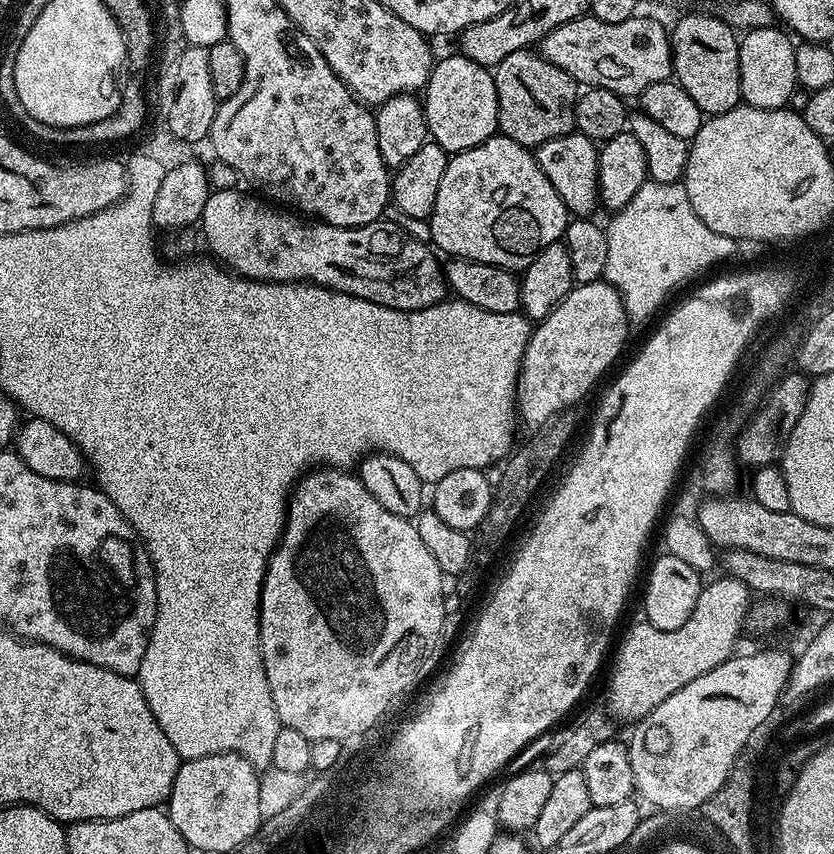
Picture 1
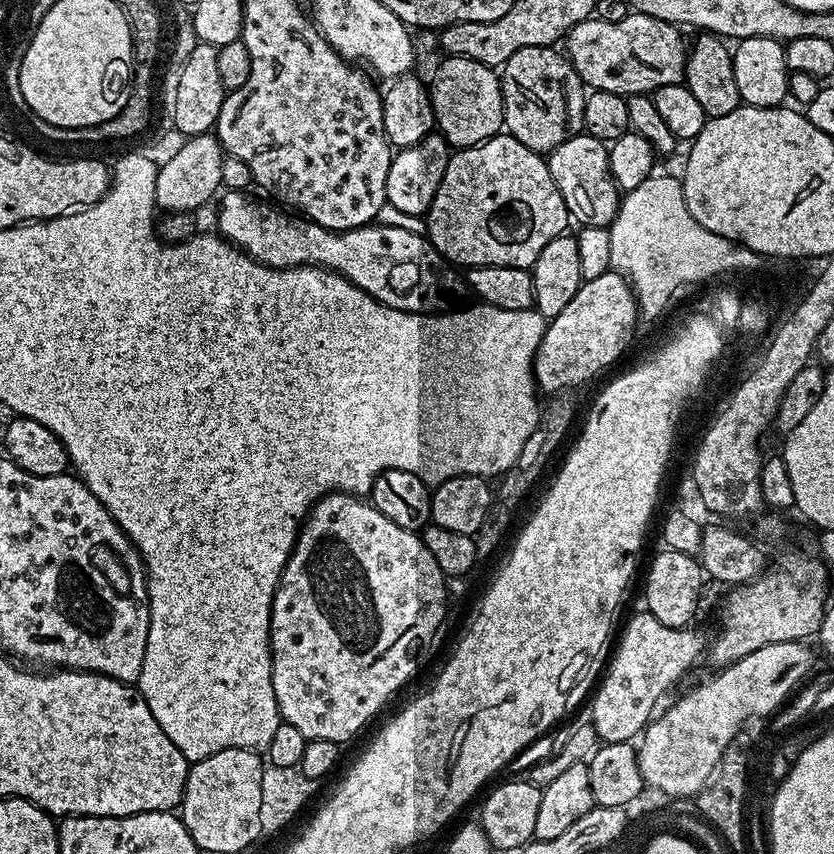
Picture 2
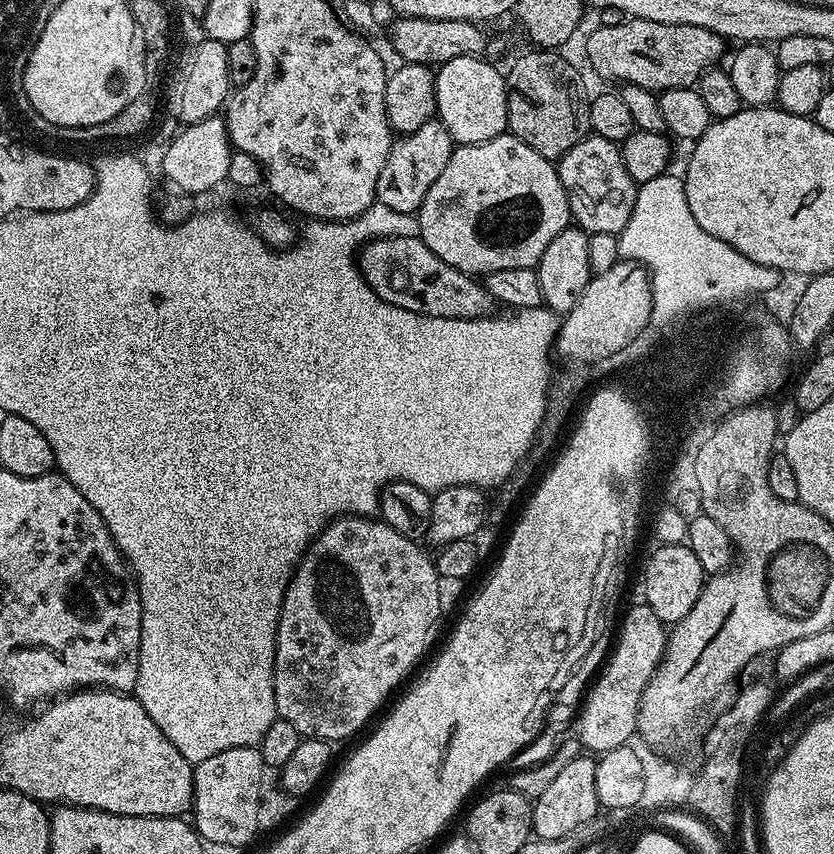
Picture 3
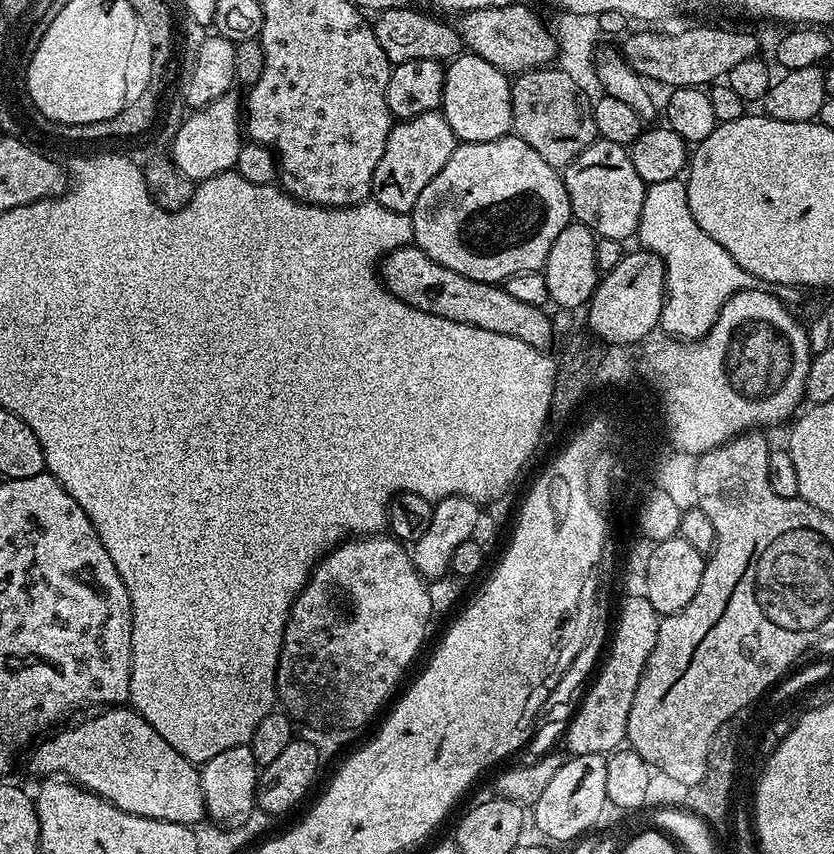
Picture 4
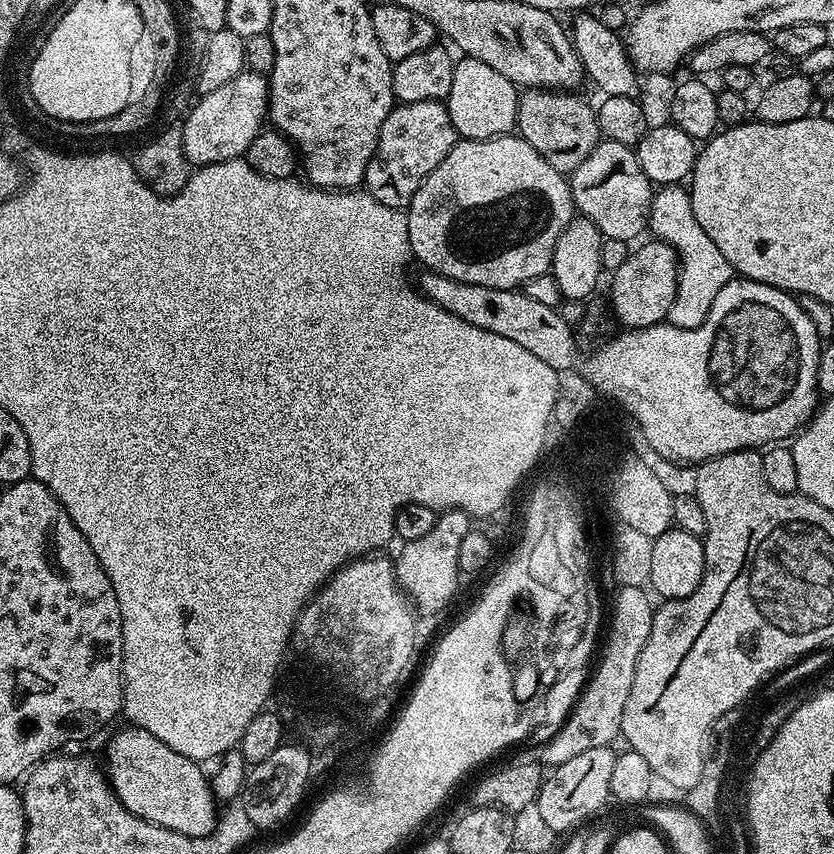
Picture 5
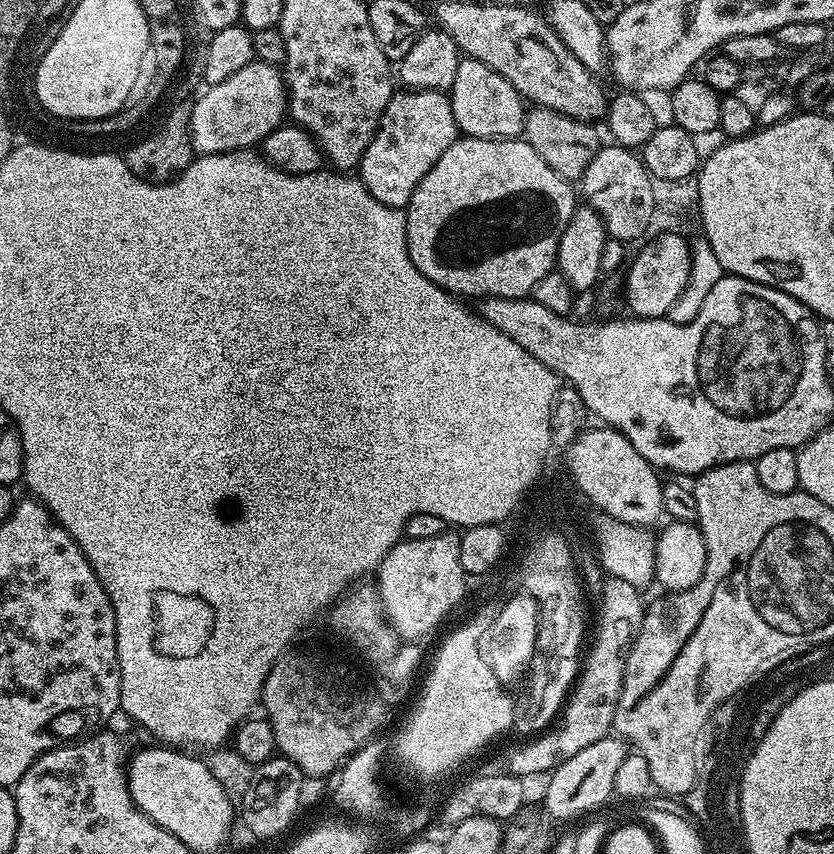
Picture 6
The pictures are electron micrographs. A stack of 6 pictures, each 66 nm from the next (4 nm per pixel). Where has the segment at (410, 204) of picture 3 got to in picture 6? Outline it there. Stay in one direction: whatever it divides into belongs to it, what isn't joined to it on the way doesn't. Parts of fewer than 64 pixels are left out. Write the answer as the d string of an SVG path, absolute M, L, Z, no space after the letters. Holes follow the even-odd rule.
M434 90L393 91L386 110L380 115L378 130L360 159L358 179L364 183L366 190L370 190L370 194L374 194L374 198L378 198L378 202L391 208L407 209L418 182L422 182L422 178L426 178L430 166L434 166L434 162L438 162L438 158L442 158L442 154L457 139L458 129L452 102L445 93Z

